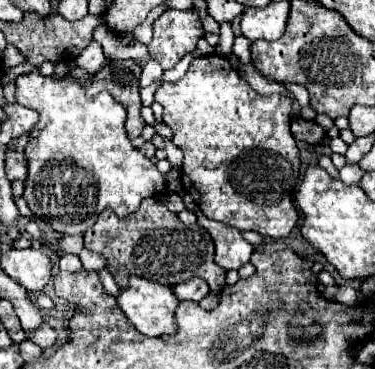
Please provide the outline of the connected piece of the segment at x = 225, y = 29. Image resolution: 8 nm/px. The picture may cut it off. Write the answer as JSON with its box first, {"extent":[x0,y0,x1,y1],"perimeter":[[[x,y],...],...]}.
{"extent":[219,22,235,56],"perimeter":[[[224,22],[220,24],[219,36],[219,54],[223,56],[231,54],[235,39],[234,33],[231,28],[231,23]]]}

